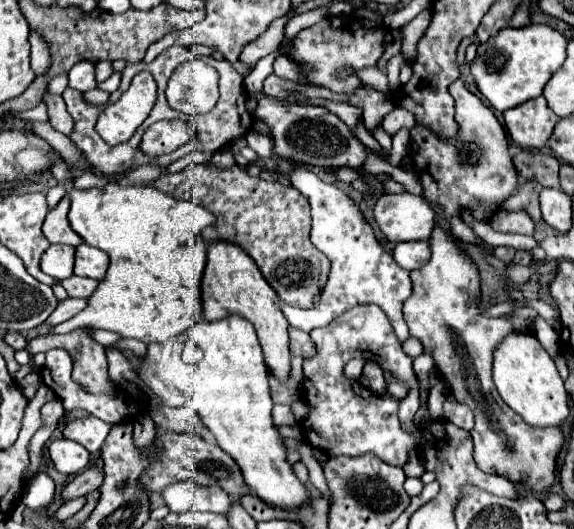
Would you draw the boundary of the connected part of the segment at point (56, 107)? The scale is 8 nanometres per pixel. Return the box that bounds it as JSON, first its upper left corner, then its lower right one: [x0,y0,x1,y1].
[46,96,72,134]

